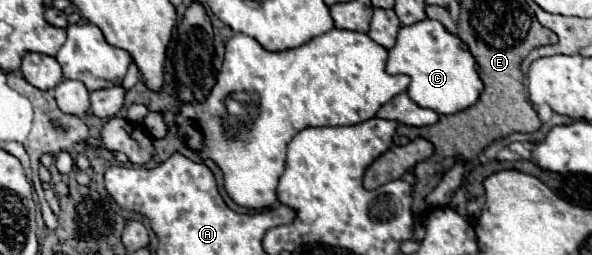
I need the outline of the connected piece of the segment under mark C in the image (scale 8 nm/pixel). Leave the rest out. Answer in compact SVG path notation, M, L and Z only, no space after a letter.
M423 19L415 25L399 29L397 43L389 49L387 73L409 75L409 99L419 107L433 109L439 115L453 115L475 105L479 93L483 91L483 83L475 69L475 59L467 45L457 35L447 33L445 27L433 19Z

